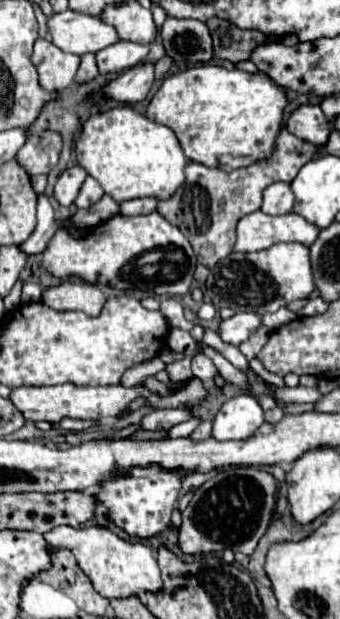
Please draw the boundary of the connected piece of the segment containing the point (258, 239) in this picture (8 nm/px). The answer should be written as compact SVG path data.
M254 211L250 215L244 215L238 221L236 227L236 243L234 251L262 251L268 249L274 243L302 243L310 247L314 239L318 237L320 229L306 223L300 215L288 213L288 215L266 215L262 211Z

